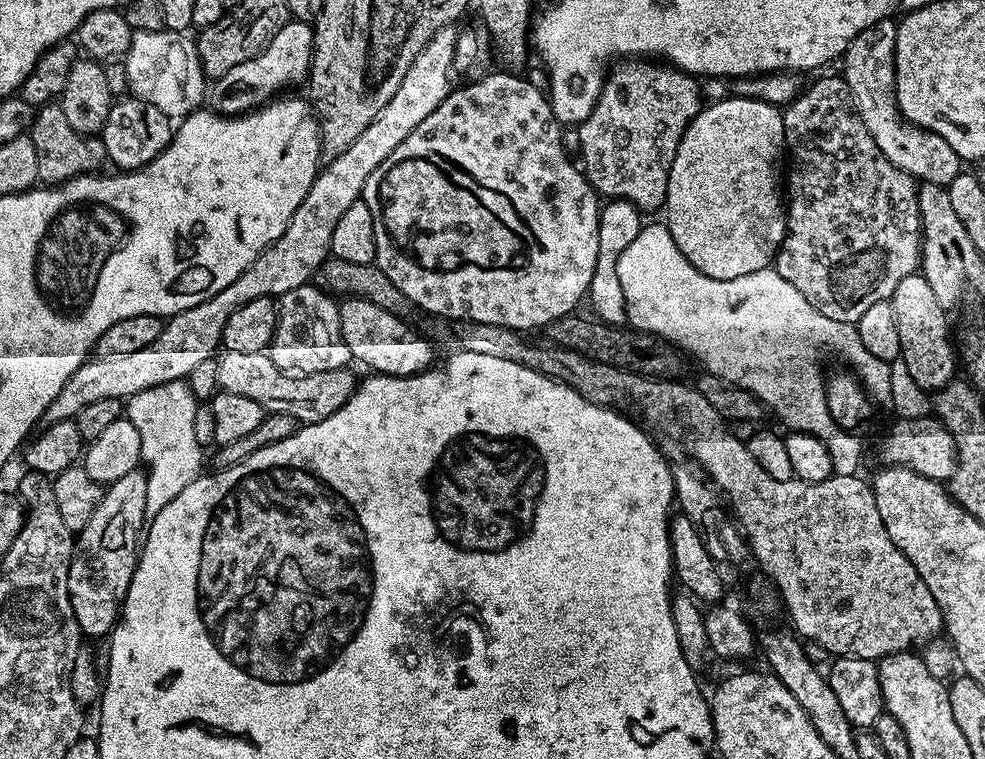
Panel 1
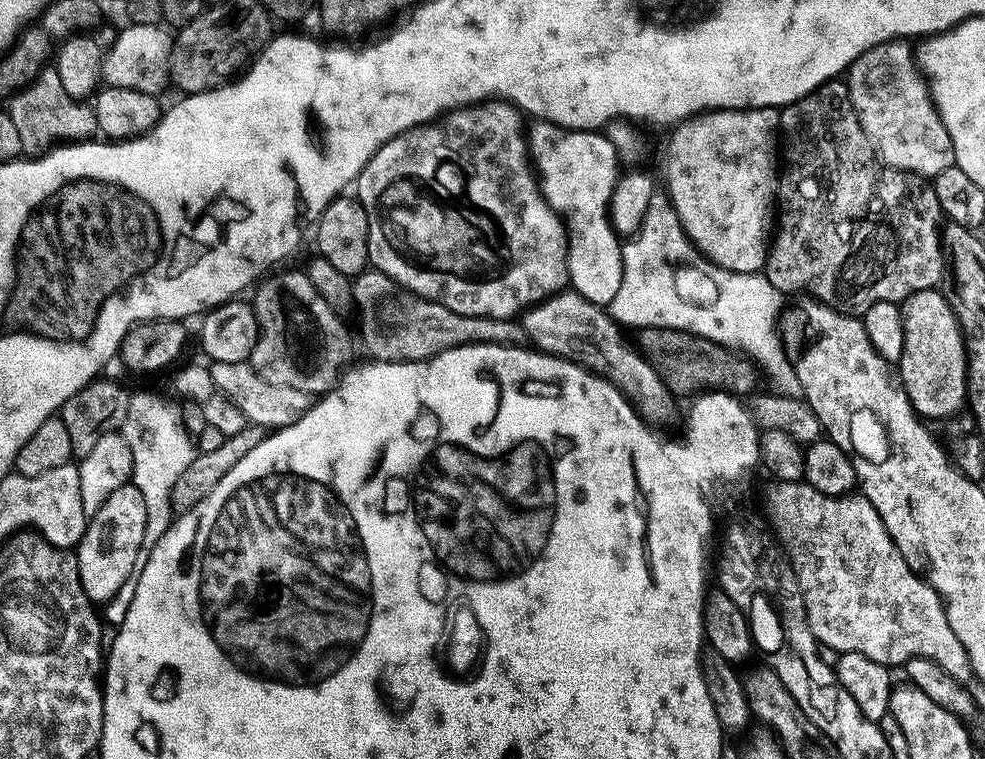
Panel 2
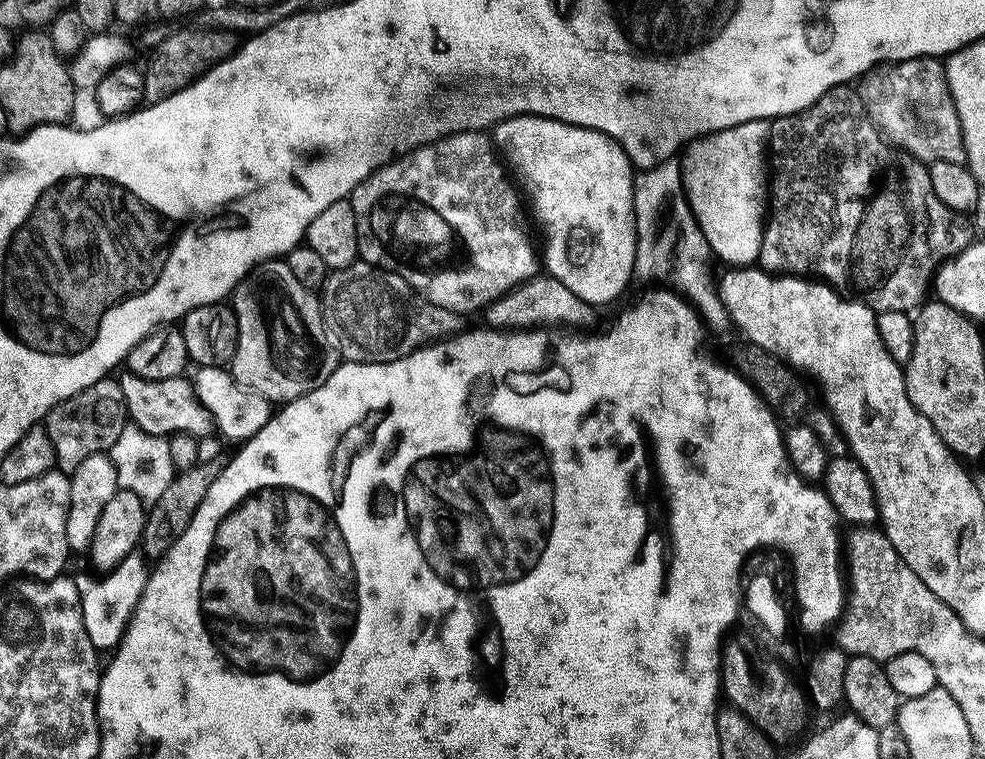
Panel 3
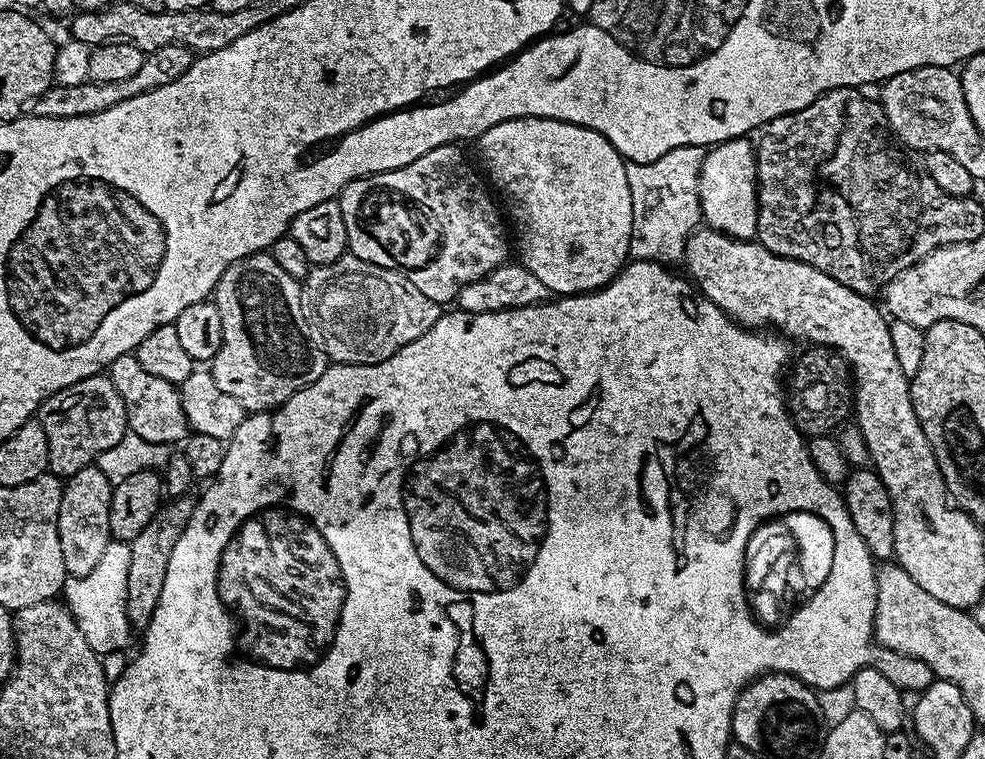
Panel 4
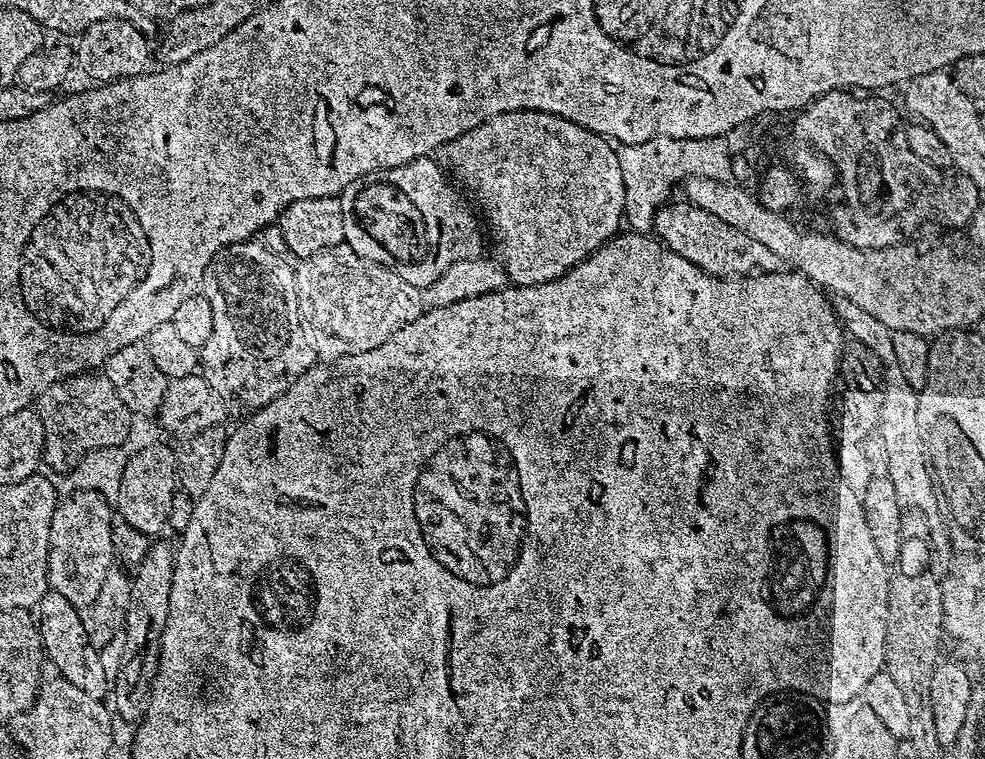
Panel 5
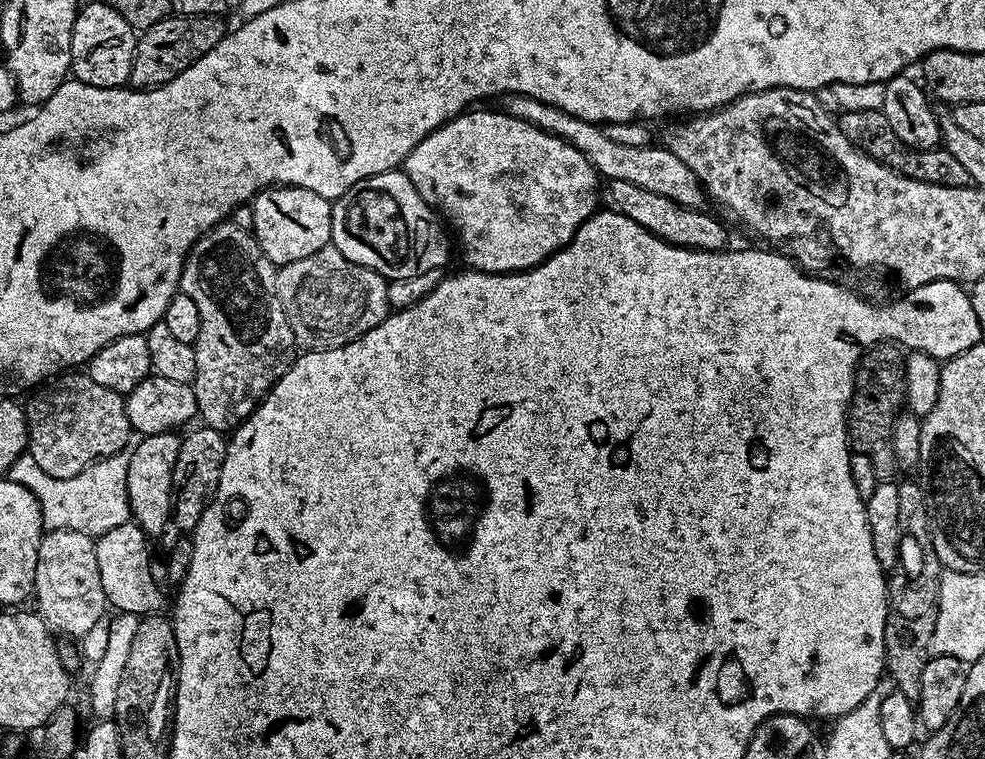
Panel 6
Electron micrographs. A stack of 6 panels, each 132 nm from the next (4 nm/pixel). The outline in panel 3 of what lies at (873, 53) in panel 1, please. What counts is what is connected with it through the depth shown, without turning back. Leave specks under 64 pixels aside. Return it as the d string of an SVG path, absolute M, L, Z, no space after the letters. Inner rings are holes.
M922 56L914 60L894 60L877 64L875 68L871 68L858 80L858 91L860 94L860 101L864 107L864 115L872 121L874 127L878 129L881 136L889 145L895 146L899 151L906 152L910 156L916 157L921 162L931 162L933 160L941 160L942 162L958 162L959 164L965 163L966 153L964 151L964 131L960 129L960 119L956 113L956 107L952 101L952 95L948 89L948 78L944 75L944 64L939 59Z

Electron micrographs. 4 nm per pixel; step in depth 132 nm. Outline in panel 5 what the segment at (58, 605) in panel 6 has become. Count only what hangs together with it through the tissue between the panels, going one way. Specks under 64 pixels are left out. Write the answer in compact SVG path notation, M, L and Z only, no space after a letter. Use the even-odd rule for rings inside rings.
M76 490L71 494L73 496L68 496L65 500L63 497L57 503L54 518L50 522L48 587L51 591L62 594L76 609L85 610L98 598L102 582L114 564L111 544L114 508L96 490Z

